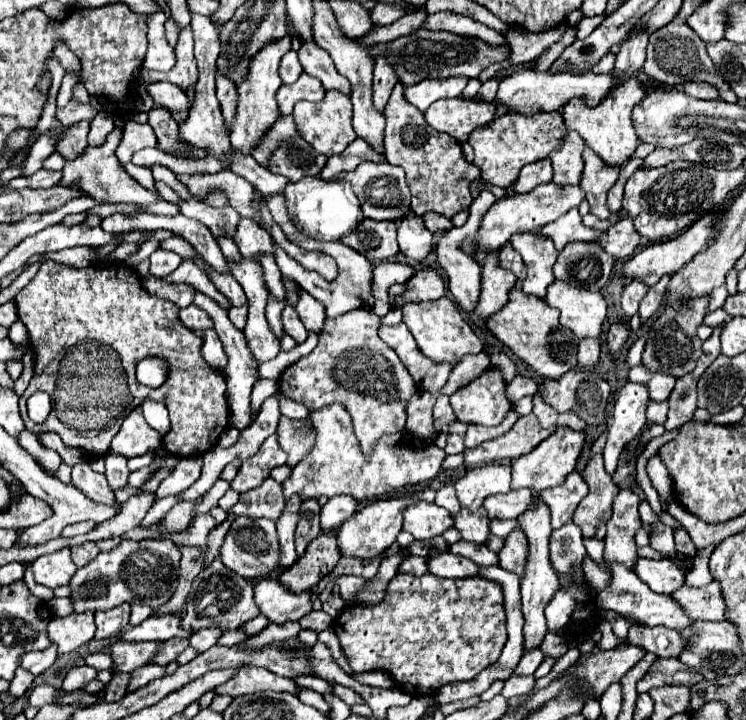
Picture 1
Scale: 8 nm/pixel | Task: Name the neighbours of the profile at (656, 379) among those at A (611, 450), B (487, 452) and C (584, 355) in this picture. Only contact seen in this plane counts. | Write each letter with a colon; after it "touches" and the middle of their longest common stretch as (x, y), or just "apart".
A: touches (642, 384)
B: apart
C: apart

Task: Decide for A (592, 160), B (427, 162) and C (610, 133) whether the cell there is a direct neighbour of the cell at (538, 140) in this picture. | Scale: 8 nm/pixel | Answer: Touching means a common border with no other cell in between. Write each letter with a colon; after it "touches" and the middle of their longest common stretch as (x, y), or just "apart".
A: apart
B: touches (478, 168)
C: touches (563, 120)

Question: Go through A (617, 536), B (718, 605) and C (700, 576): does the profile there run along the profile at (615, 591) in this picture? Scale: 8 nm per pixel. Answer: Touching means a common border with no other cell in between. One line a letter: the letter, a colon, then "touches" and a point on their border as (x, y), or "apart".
A: touches (613, 562)
B: touches (681, 607)
C: apart

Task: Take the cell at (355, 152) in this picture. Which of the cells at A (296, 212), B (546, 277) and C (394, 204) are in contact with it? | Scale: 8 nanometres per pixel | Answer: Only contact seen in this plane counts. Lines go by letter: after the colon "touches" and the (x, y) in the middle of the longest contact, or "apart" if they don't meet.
A: touches (328, 179)
B: apart
C: touches (360, 163)

